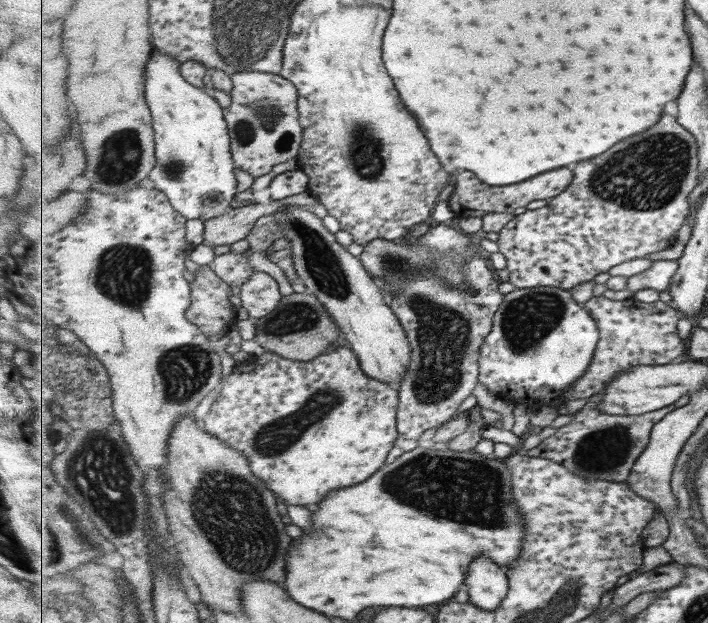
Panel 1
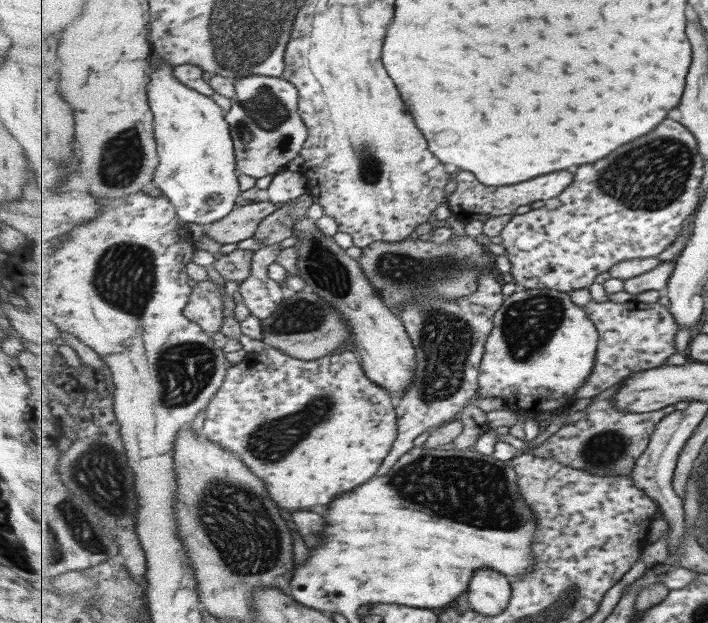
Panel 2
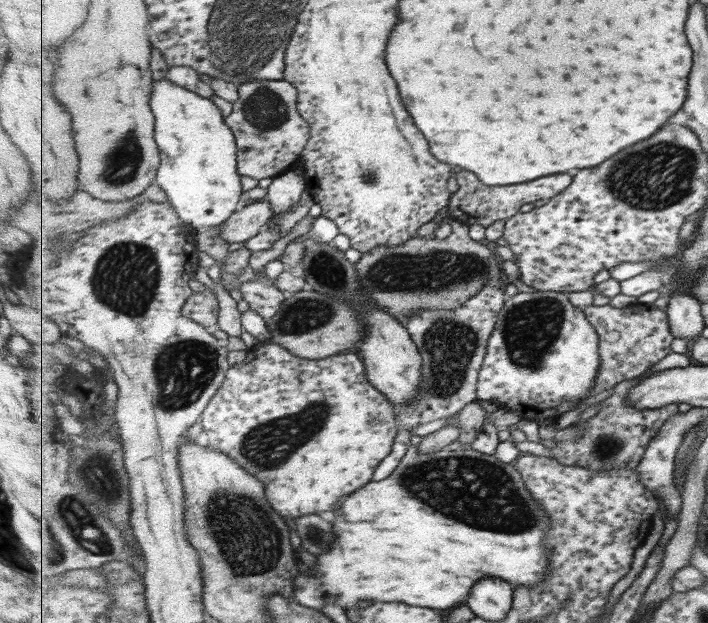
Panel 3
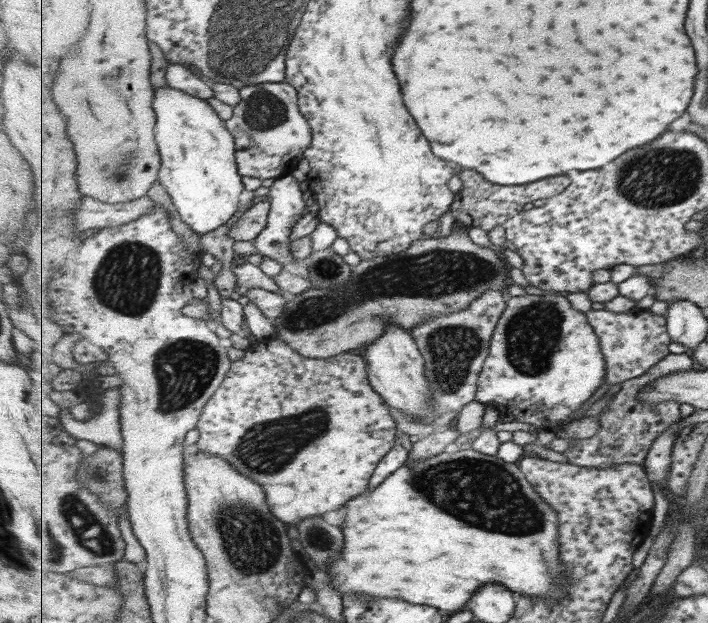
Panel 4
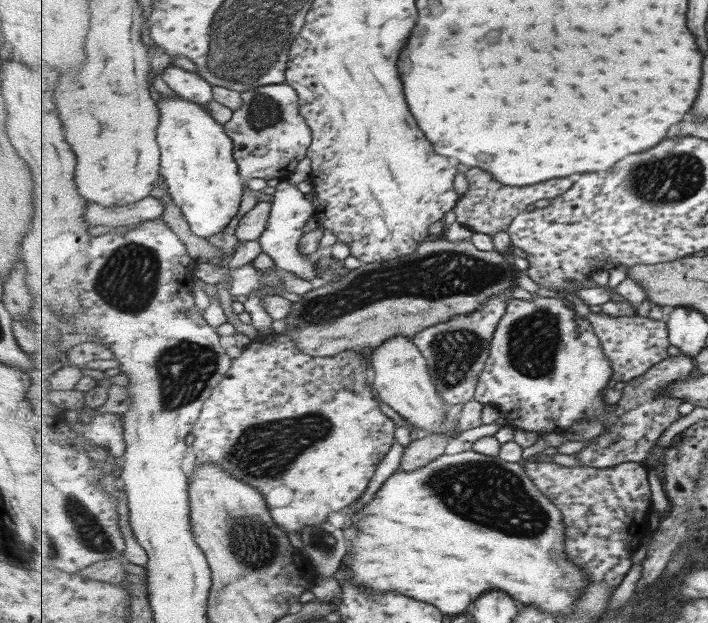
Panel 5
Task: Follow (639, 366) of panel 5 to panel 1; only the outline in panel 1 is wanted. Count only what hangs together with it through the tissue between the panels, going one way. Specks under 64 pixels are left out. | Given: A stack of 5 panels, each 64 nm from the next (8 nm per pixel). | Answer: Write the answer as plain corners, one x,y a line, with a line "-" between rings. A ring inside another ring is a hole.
604,295
595,296
584,307
591,313
600,330
600,339
589,370
566,390
563,400
591,398
599,394
621,371
629,371
635,366
661,366
681,363
681,356
687,352
687,345
679,334
678,324
681,314
670,304
651,304
636,299
613,301

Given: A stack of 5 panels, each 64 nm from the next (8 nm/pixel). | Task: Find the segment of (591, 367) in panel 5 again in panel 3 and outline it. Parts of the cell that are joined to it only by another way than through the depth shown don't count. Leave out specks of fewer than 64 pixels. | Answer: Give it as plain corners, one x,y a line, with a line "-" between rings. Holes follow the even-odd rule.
521,292
506,301
498,314
498,322
491,335
486,362
478,378
478,401
499,401
503,408
534,420
541,426
554,424
564,412
573,410
583,398
589,396
595,384
601,357
600,336
584,309
570,302
569,293

